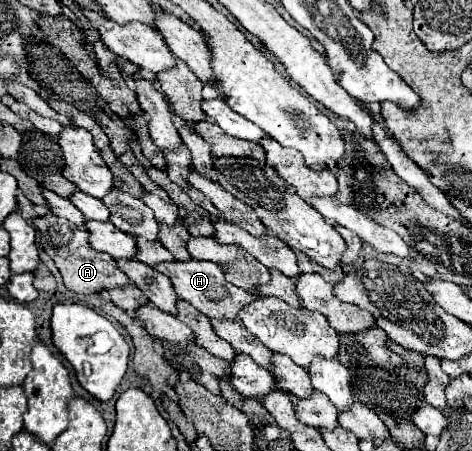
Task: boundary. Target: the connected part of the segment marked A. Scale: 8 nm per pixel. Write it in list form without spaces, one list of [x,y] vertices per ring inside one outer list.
[[[47,213],[45,217],[35,217],[33,225],[41,233],[41,247],[55,261],[55,267],[59,269],[63,283],[69,291],[89,295],[89,293],[99,293],[103,289],[111,289],[111,287],[129,283],[127,275],[121,273],[121,269],[117,267],[117,263],[111,255],[99,253],[99,251],[91,249],[91,245],[87,245],[87,231],[83,227],[75,229],[75,225],[71,221],[61,219],[53,213]]]

